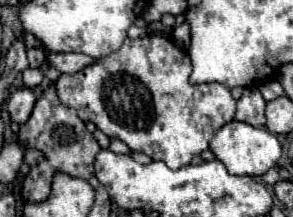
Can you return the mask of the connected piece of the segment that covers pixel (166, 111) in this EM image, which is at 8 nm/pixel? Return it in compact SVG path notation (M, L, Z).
M143 37L127 39L117 53L103 57L101 63L89 65L75 75L61 75L55 83L57 95L65 107L77 111L79 119L93 121L107 137L121 139L129 149L143 151L153 161L163 161L169 169L179 169L189 165L195 155L201 155L217 129L233 121L235 99L229 89L219 83L191 85L191 61L185 51L181 51L167 37Z

